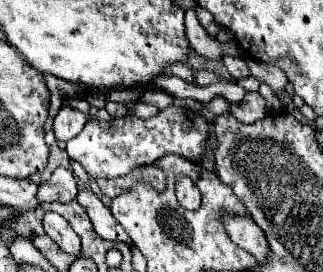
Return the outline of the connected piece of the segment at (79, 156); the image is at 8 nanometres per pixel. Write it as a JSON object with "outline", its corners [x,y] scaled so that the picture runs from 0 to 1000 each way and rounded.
{"outline":[[[520,390],[495,404],[483,426],[440,441],[421,426],[347,434],[334,449],[279,434],[254,485],[204,522],[204,559],[217,581],[254,603],[279,654],[365,654],[409,632],[421,610],[477,603],[489,581],[514,566],[551,566],[582,588],[613,588],[632,559],[644,507],[644,449],[613,419]]]}

